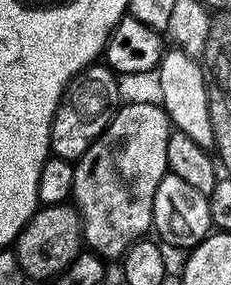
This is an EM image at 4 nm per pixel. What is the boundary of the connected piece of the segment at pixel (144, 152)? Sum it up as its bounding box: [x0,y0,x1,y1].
[71,102,170,260]

